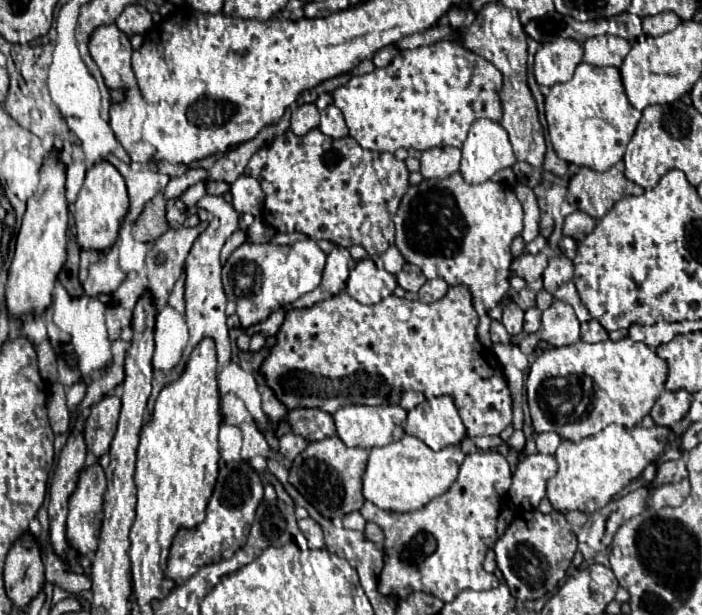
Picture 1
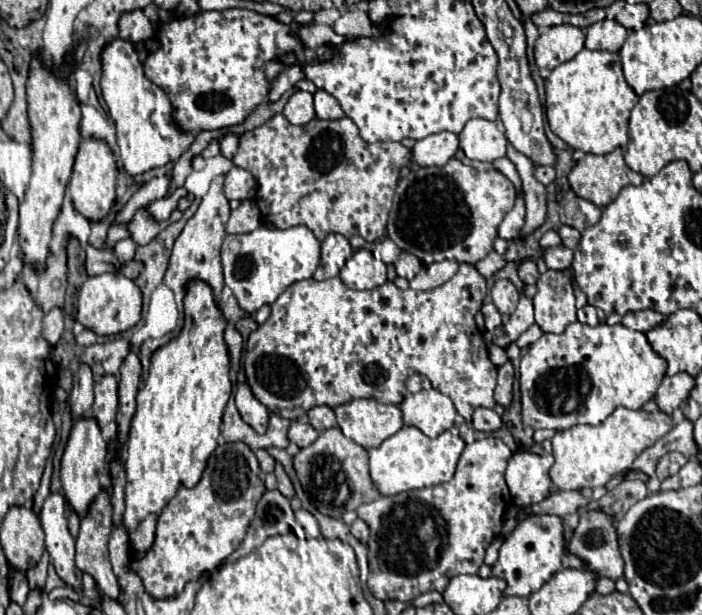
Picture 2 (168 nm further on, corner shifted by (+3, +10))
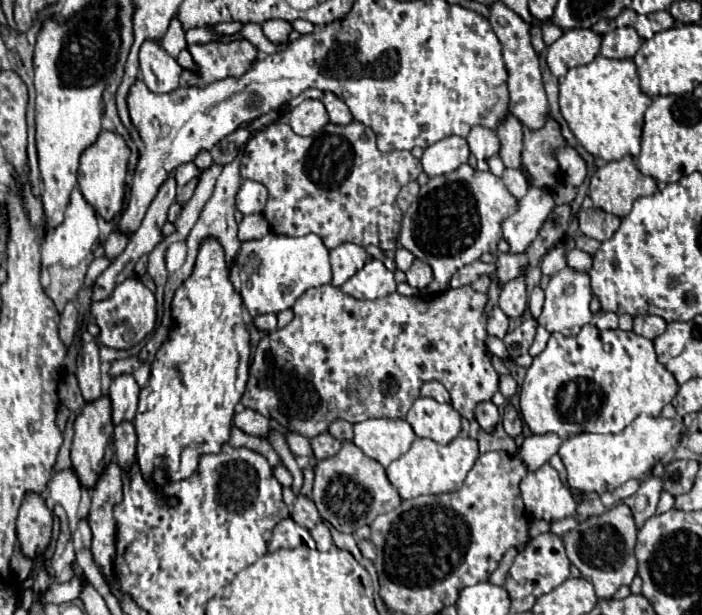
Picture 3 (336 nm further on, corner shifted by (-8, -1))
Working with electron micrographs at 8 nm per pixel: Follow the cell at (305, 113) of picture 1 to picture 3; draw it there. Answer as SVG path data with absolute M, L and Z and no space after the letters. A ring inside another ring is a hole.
M306 99L290 111L288 123L294 133L308 137L308 135L316 133L318 129L322 129L324 125L328 125L328 113L326 113L322 101Z

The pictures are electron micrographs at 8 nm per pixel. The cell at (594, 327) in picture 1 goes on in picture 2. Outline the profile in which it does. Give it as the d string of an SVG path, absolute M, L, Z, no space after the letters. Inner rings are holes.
M587 304L583 310L585 310L585 322L587 322L587 324L597 326L597 324L603 322L603 312L601 312L599 308L593 308L593 306Z

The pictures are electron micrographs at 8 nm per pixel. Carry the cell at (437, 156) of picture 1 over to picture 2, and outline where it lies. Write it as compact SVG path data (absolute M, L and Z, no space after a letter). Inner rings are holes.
M437 132L421 138L413 146L413 160L419 166L445 166L457 152L459 142L453 132Z

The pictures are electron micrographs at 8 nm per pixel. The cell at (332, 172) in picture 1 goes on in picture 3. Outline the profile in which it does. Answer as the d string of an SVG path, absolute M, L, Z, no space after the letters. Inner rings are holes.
M274 121L248 139L240 165L240 175L244 179L262 183L270 193L264 217L268 219L274 233L288 237L314 233L328 249L334 249L342 243L354 243L360 247L376 245L382 251L394 251L402 219L396 197L400 189L406 183L414 181L420 173L422 165L416 157L412 157L410 151L392 151L386 155L380 153L376 147L374 131L358 121L352 121L348 125L328 123L310 137L296 135L286 121Z

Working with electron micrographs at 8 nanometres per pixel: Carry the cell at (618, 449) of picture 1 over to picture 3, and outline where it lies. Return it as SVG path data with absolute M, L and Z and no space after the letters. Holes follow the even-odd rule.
M638 415L622 433L618 435L594 435L580 433L566 439L558 451L568 471L568 487L582 493L606 493L614 491L628 479L638 479L650 471L658 461L674 451L682 437L682 421L666 417Z

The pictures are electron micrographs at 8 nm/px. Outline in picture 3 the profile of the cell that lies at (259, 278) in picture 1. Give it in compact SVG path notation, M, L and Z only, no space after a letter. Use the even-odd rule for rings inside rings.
M270 233L256 241L244 241L238 255L242 301L252 317L262 313L280 313L290 309L294 301L308 289L332 281L328 249L318 235L286 237Z

